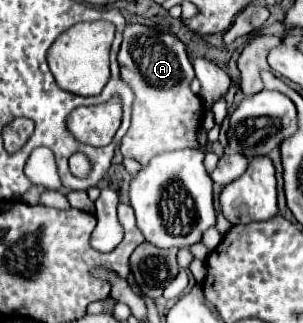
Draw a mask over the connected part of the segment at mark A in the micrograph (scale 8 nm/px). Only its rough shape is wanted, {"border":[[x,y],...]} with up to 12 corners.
{"border":[[127,23],[121,77],[135,93],[123,157],[201,149],[203,103],[171,33]]}

